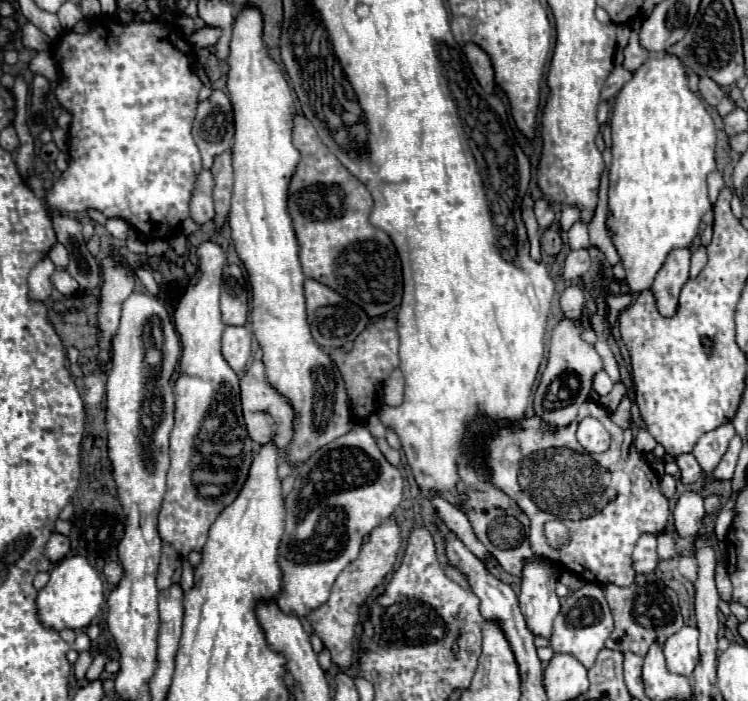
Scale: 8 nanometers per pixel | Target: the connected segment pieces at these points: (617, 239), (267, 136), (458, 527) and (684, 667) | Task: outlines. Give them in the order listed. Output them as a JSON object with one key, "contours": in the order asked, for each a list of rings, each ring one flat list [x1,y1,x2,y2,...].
{"contours":[[[671,53,651,55,619,91,613,117,613,161,609,171,609,219,607,227,615,231,613,243,627,271,631,293,651,289,657,271,667,253,675,247,689,247,697,235,701,215,711,209,707,197,707,173,715,169,715,123,707,113,701,97,689,89,687,69,679,57]],[[245,5,235,15,227,67,227,91,235,117,231,149,235,177,229,209,231,237,249,275,253,293,251,325,263,349,269,383,281,387,281,391,293,399,293,407,297,407,297,439,293,439,287,457,291,463,299,465,319,447,345,435,353,423,349,423,349,409,345,407,341,373,333,367,329,355,313,341,305,317,305,275,299,263,293,219,287,209,289,181,301,159,291,137,297,107,283,71,269,55,263,41,263,15,257,7]],[[433,497,433,507,437,509,437,513,439,513,439,517,445,521,445,525,449,527,449,531,453,531,463,543,465,543,465,547,469,547,469,551,475,555,475,557,479,557,481,561,487,561,491,555,489,555,489,551,487,551,487,547,477,539,477,535,473,533,473,527,471,527,471,523,469,523,469,519,467,519,467,515,461,511,461,509,457,509,457,507,453,507,451,503,447,503,445,499,441,499,441,497]],[[685,625,675,635,671,635,665,641,665,659,667,667,673,673,691,677,697,661,699,661,699,649,697,649,697,627]]]}

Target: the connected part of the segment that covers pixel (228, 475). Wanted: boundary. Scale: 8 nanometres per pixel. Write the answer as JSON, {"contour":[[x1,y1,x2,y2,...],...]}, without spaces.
{"contour":[[205,241,197,247,197,271,191,277,187,291,183,293,173,321,179,333,183,353,179,361,179,379,175,383,175,427,171,431,171,469,167,473,167,493,163,497,159,513,159,535,163,541,171,543,181,557,187,557,189,551,201,551,207,541,207,531,221,513,241,491,241,485,247,479,249,463,253,457,253,441,247,435,241,401,239,401,239,379,237,373,227,365,221,355,221,333,225,329,219,309,219,289,221,273,227,265,227,251,215,241]]}

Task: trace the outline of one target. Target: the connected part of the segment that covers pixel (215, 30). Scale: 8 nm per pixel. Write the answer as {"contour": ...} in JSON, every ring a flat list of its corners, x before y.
{"contour":[[207,25,207,27,199,27,191,37,189,37,189,43,197,49,197,47,209,47,209,45,215,45,221,37,221,29,219,27,213,27,213,25]]}

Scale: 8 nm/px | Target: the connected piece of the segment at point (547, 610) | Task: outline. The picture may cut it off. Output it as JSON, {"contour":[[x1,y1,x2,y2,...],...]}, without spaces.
{"contour":[[535,557,533,561,529,561,523,569,523,577,521,577,521,595,519,595,519,607,521,613,525,615,527,627,533,635,537,637,545,637,551,639,553,633,553,621,559,613,559,599,555,595,555,585,557,585,557,577,553,575,553,567,545,567,547,559,545,557]]}

